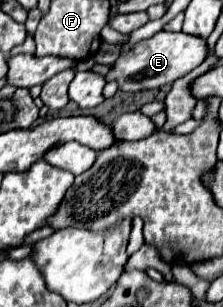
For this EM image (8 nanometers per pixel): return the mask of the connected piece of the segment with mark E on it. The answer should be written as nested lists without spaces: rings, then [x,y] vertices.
[[[157,32],[155,36],[133,44],[127,52],[121,52],[115,64],[105,74],[107,82],[117,82],[123,92],[139,92],[147,88],[159,88],[175,82],[185,76],[193,68],[197,68],[207,56],[207,42],[203,38],[195,38],[183,32]]]

